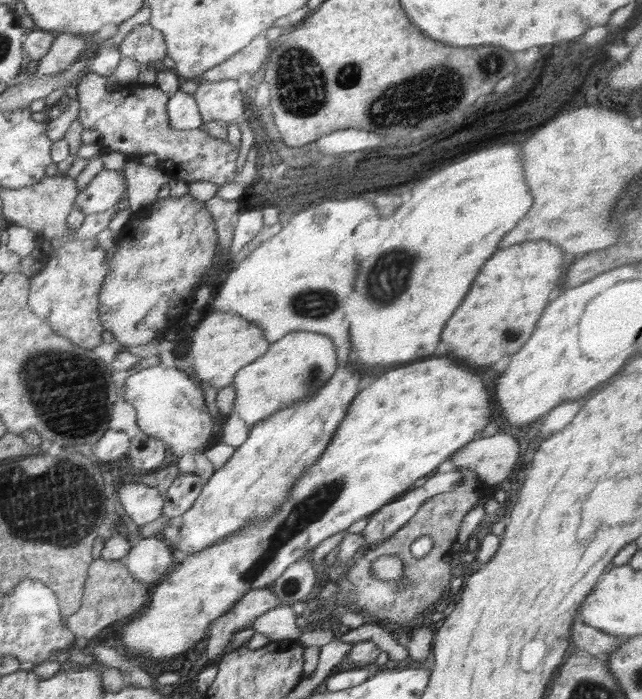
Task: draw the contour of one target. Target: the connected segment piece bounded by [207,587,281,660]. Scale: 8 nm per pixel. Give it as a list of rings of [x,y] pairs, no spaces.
[[[264,587],[248,590],[228,612],[214,620],[209,634],[208,658],[214,660],[220,654],[229,652],[228,641],[235,633],[250,628],[253,620],[278,606],[281,606],[281,602],[272,589]]]

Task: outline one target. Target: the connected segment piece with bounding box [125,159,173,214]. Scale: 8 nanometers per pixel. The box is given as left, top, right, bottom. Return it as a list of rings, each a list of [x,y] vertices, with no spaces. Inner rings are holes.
[[[131,159],[126,164],[125,172],[129,184],[129,203],[133,214],[144,206],[154,205],[159,200],[160,191],[173,179],[172,175],[160,168],[151,167]]]

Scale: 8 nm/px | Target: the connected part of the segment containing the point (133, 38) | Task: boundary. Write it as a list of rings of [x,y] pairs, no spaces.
[[[148,24],[136,26],[120,45],[123,58],[135,58],[151,65],[169,56],[169,44],[165,34]]]

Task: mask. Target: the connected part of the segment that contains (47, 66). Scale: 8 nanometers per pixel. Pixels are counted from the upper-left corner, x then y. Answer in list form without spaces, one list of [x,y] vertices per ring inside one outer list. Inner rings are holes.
[[[61,33],[50,52],[40,61],[34,75],[59,75],[75,65],[84,55],[88,42],[82,35]]]

